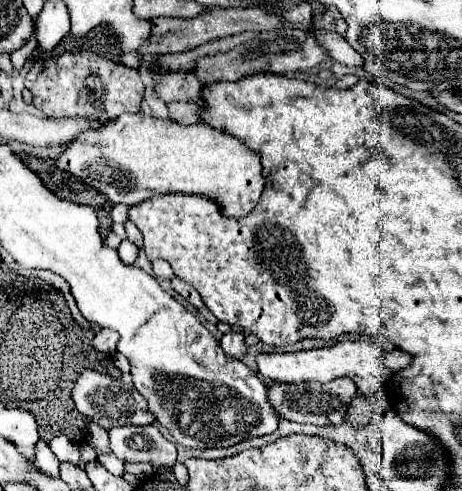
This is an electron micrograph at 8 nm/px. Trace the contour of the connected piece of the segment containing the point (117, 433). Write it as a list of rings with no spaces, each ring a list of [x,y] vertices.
[[[153,424],[111,428],[109,448],[125,462],[151,462],[155,472],[159,468],[173,468],[177,460],[177,446],[169,442]]]

